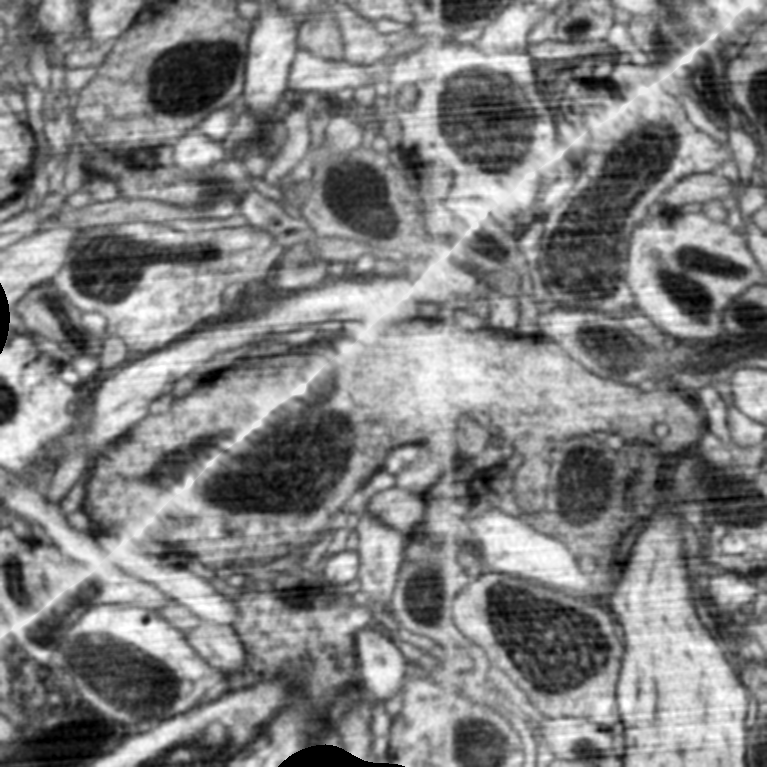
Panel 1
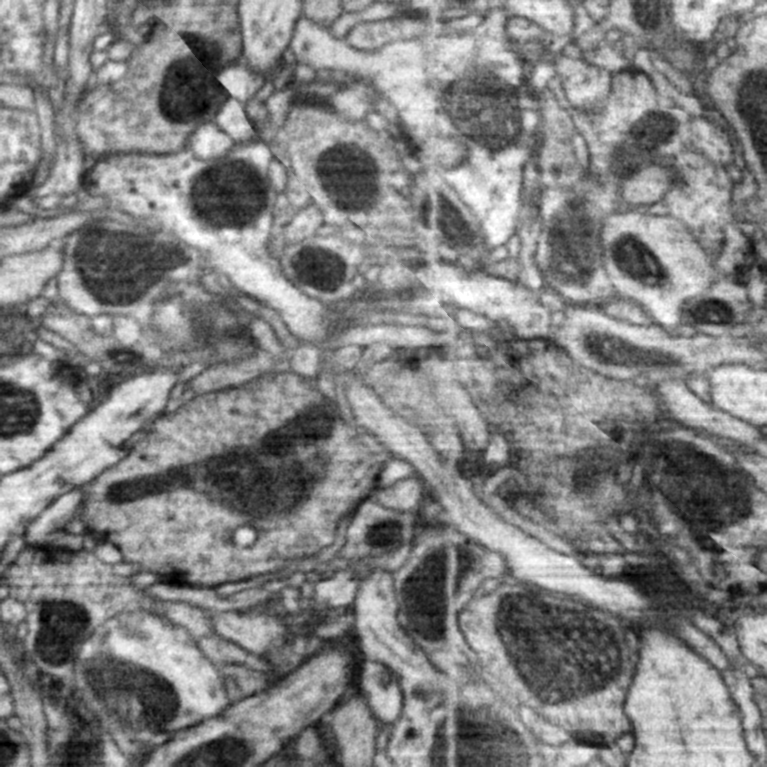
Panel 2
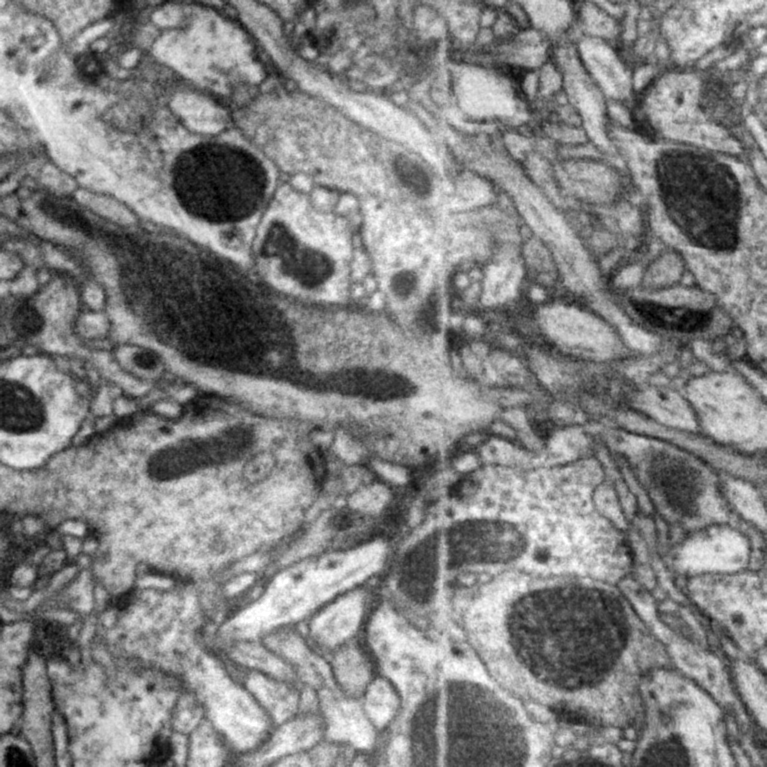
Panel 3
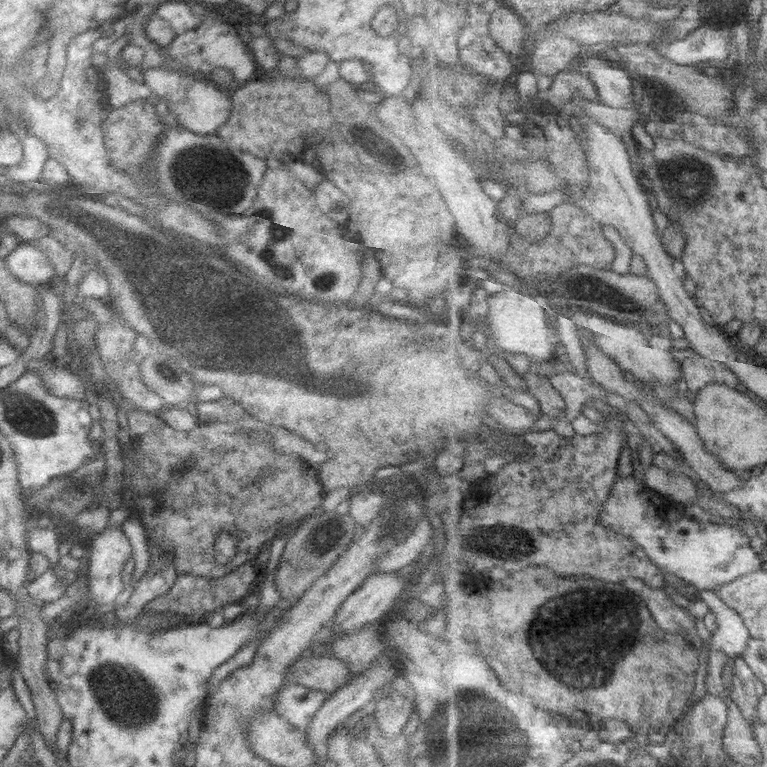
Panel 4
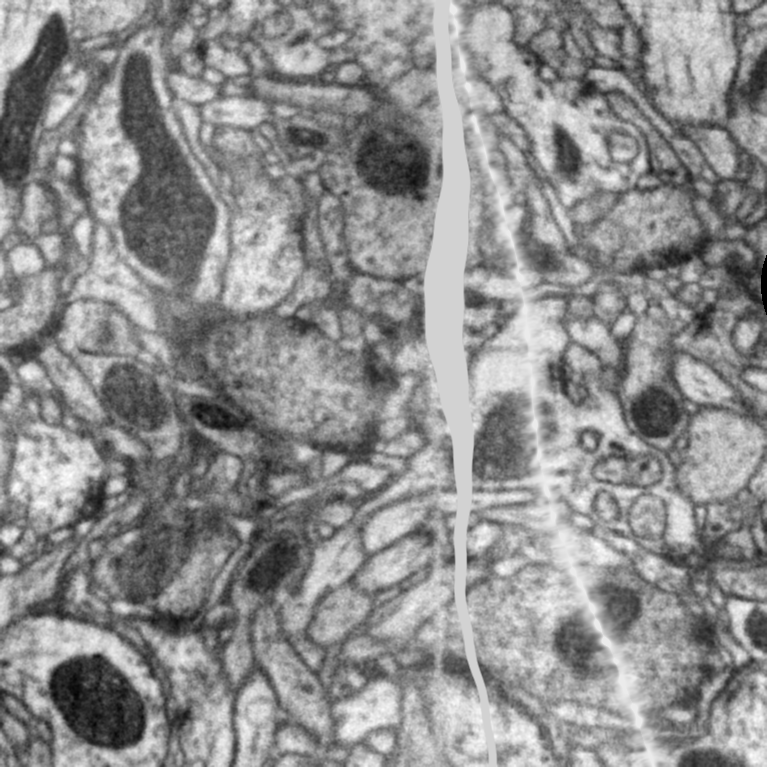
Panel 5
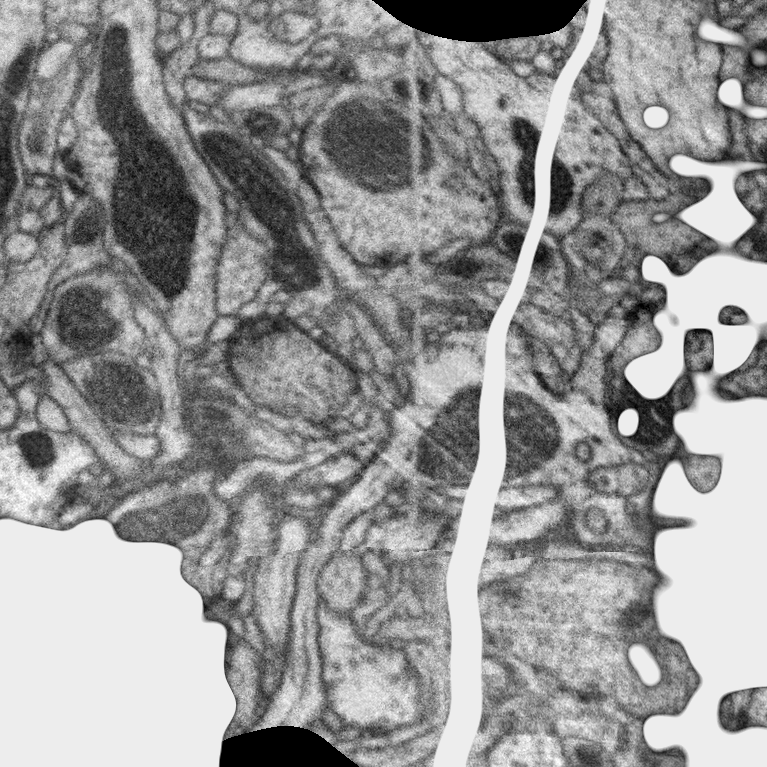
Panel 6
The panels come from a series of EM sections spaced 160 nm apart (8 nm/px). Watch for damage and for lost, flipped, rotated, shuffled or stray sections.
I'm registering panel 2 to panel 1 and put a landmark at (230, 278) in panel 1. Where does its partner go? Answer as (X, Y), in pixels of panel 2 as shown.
(245, 282)

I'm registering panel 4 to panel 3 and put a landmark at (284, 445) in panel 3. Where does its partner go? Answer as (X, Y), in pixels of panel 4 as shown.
(294, 448)

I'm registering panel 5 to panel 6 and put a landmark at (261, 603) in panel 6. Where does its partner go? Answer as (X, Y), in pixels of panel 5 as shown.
(249, 616)

